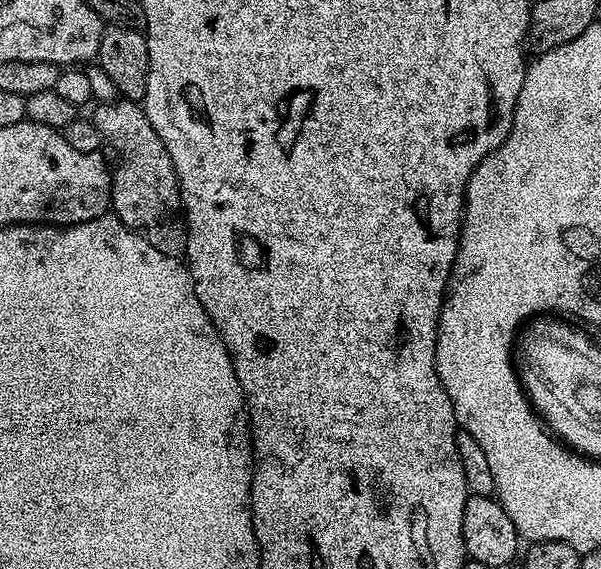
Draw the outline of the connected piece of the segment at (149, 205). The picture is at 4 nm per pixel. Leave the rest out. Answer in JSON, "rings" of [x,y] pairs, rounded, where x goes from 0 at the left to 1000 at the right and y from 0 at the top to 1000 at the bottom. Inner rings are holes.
{"rings":[[[193,172],[183,179],[166,181],[163,188],[165,192],[155,199],[161,228],[180,255],[186,253],[198,265],[198,297],[190,297],[185,311],[185,366],[190,378],[198,381],[198,388],[210,401],[218,401],[228,413],[240,415],[248,432],[268,439],[268,446],[303,452],[311,441],[311,395],[301,378],[295,306],[288,299],[281,264],[275,264],[275,250],[261,243],[261,228],[255,228],[248,207],[226,178]]]}

